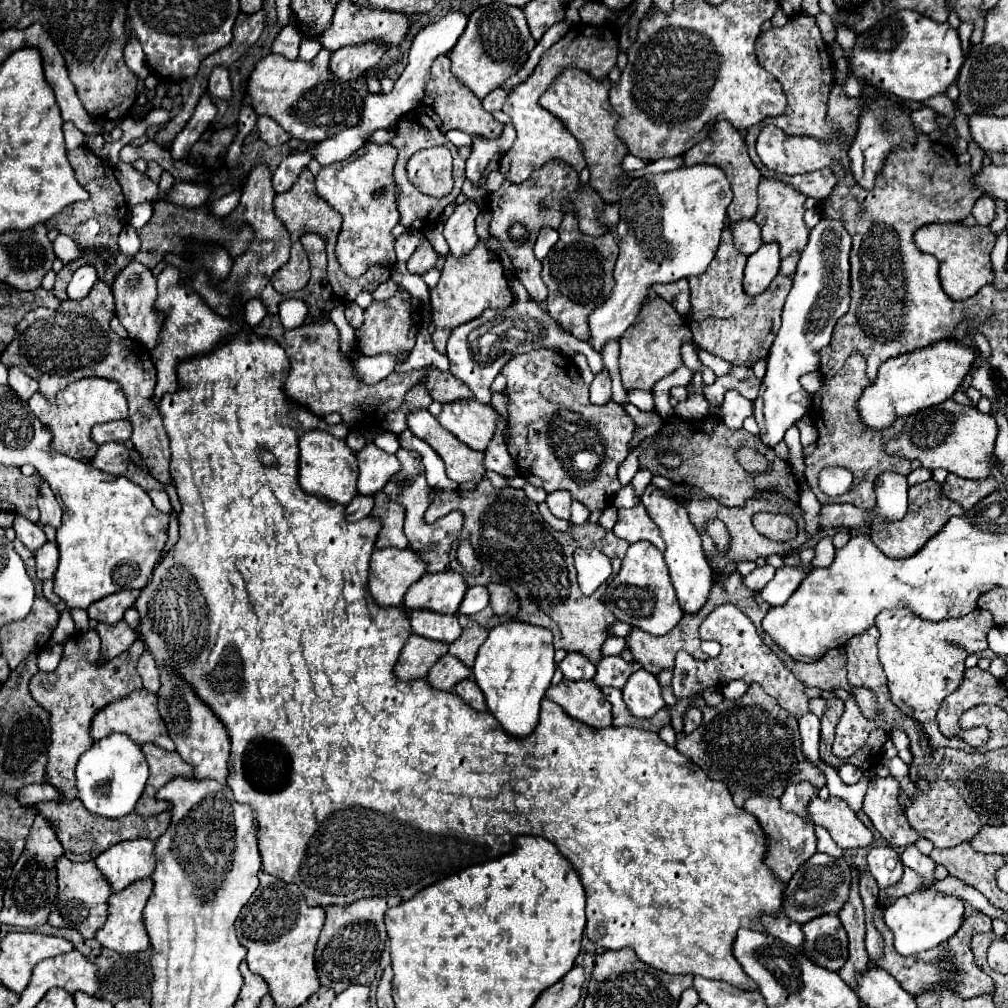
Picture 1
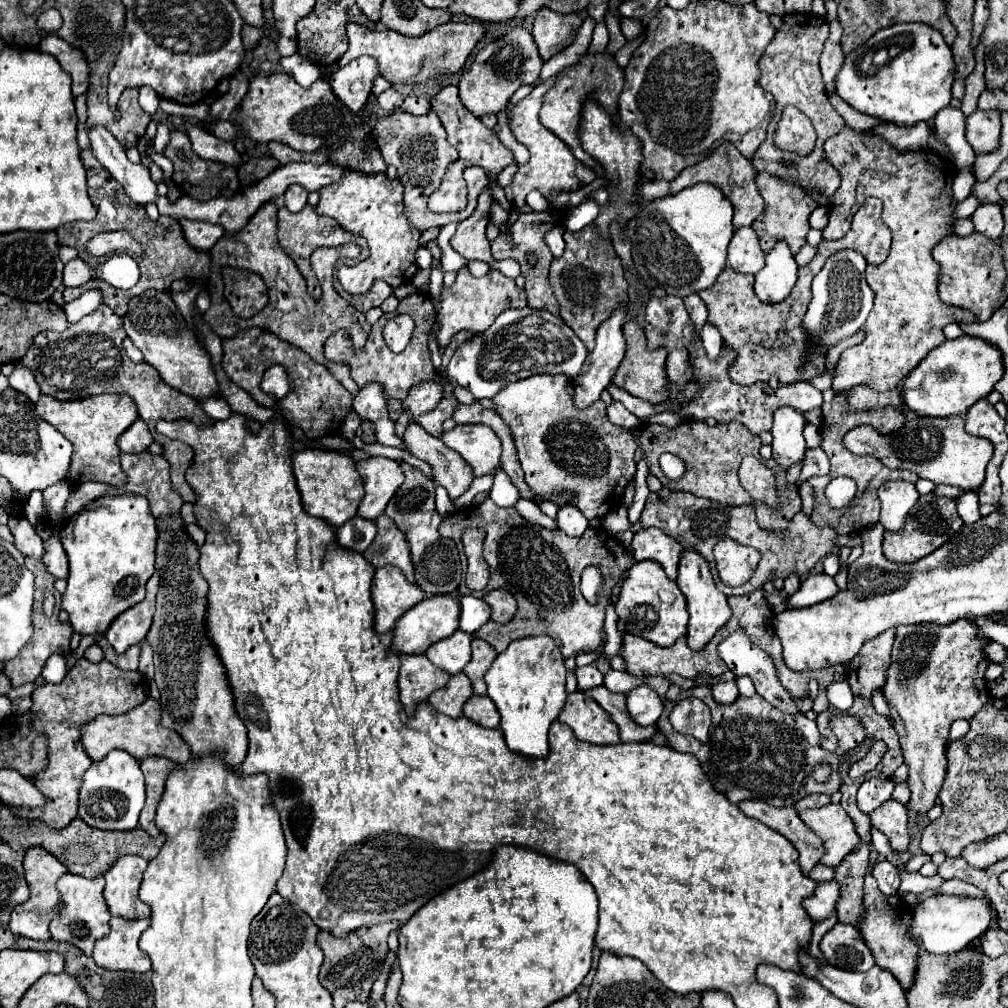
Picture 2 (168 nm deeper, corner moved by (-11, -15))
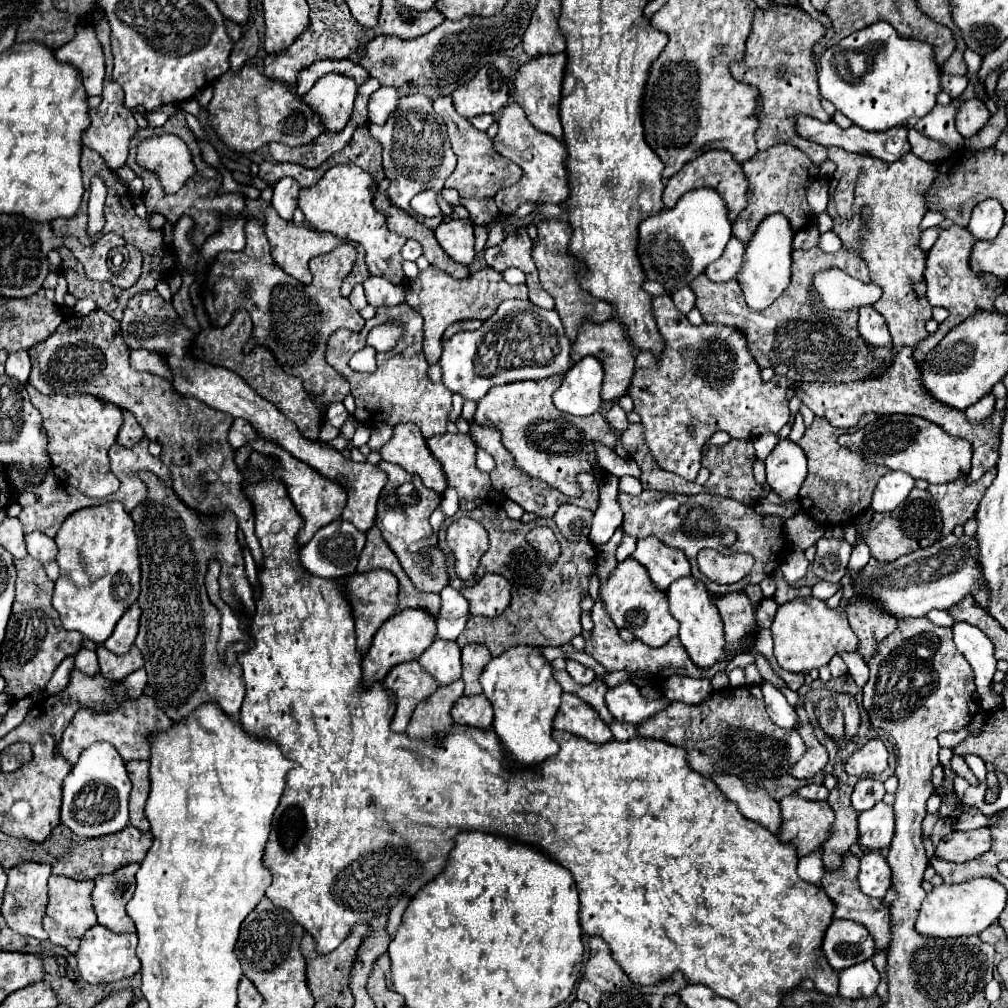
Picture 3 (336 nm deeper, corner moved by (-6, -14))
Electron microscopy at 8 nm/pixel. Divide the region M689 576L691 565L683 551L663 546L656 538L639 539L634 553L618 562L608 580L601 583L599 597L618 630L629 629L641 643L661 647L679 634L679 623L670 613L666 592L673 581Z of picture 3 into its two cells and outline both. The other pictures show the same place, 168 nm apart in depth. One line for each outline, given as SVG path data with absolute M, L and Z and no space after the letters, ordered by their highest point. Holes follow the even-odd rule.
M656 538L637 540L637 547L631 557L641 563L648 572L653 587L667 592L673 581L692 576L691 565L683 551L663 546Z
M631 556L617 563L608 580L601 583L599 590L599 597L605 603L606 612L610 614L618 630L629 629L635 639L650 647L661 647L678 636L679 623L670 613L666 592L653 587L646 569Z

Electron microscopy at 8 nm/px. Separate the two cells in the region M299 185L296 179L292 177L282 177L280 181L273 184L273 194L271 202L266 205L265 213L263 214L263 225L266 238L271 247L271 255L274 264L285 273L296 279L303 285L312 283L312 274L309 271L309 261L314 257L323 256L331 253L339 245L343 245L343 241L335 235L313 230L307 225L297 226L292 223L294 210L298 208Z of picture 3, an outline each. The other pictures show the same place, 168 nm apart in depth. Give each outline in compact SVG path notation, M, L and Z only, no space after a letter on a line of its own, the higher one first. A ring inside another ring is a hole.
M282 177L280 181L273 184L270 204L282 219L293 221L294 210L298 208L300 189L301 185L292 177Z
M270 203L266 205L262 222L266 238L268 239L271 247L271 255L274 264L276 264L278 268L282 269L282 271L285 271L289 277L296 279L303 285L309 285L313 280L312 274L308 268L309 261L313 257L315 258L329 254L331 251L338 248L339 245L343 245L343 241L335 235L313 230L307 225L297 226L291 221L282 219Z

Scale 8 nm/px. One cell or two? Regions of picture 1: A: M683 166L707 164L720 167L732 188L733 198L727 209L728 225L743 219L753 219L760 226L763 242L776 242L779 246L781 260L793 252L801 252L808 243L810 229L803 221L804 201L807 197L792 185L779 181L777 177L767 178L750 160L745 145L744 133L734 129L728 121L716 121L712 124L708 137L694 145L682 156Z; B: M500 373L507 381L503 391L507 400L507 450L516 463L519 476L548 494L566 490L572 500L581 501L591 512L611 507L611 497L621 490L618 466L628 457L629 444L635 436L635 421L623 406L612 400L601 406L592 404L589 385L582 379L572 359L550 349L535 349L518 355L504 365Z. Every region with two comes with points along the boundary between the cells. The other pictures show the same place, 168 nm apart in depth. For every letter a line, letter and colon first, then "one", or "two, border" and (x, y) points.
A: two, border (762, 175), (757, 182), (757, 205), (753, 218)
B: one

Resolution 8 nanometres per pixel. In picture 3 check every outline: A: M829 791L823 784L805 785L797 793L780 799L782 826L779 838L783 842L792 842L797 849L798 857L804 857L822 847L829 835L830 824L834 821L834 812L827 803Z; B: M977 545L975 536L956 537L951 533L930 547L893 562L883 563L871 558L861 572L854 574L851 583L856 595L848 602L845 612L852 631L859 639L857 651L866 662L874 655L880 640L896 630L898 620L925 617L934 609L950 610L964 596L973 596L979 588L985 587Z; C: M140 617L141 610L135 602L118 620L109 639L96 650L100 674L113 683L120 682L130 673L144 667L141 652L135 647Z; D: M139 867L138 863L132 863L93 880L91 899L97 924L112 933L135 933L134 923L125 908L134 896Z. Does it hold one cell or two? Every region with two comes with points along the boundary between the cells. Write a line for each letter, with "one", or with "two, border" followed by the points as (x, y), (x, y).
A: two, border (796, 793), (810, 800), (826, 801)
B: two, border (856, 595), (873, 597), (887, 612), (890, 612), (899, 619)
C: two, border (102, 645), (117, 654), (122, 654), (134, 646)
D: one

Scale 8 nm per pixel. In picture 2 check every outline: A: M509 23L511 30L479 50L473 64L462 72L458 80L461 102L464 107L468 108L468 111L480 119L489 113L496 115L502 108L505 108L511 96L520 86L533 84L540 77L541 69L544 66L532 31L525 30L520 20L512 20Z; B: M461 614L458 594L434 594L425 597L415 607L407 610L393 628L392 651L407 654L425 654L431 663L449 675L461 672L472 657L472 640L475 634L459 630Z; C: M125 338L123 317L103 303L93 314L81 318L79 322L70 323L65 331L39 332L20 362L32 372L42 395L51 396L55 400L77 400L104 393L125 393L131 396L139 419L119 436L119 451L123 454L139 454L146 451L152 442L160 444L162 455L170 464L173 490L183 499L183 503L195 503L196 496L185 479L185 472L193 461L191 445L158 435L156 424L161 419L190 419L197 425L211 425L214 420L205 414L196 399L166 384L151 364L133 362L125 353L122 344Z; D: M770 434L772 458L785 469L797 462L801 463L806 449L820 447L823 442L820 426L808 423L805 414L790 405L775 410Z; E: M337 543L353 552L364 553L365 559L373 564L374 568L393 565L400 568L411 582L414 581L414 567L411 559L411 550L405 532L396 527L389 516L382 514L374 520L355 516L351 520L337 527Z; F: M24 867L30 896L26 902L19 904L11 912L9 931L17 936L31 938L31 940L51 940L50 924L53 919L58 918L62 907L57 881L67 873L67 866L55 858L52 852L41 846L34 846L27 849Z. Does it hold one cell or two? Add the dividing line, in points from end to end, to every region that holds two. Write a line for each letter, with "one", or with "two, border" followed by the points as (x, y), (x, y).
A: one
B: two, border (458, 629), (451, 635), (435, 641), (424, 653)
C: two, border (139, 419), (146, 425), (154, 441)
D: two, border (807, 422), (802, 430), (806, 448)
E: two, border (375, 521), (376, 533), (364, 552)
F: one

